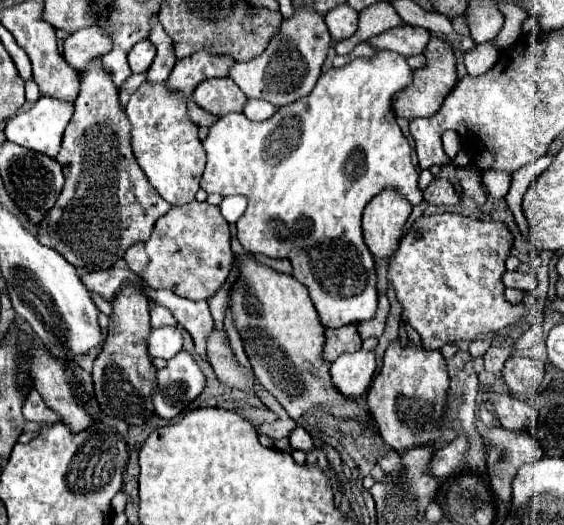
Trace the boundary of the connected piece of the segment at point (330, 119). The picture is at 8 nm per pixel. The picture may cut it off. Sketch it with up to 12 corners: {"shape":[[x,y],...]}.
{"shape":[[401,53],[331,67],[267,121],[223,115],[201,189],[289,259],[323,327],[371,319],[361,213],[423,199]]}

